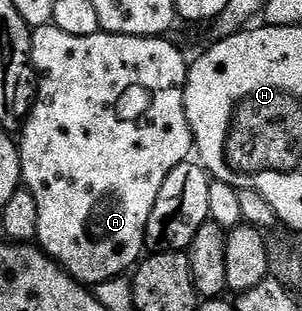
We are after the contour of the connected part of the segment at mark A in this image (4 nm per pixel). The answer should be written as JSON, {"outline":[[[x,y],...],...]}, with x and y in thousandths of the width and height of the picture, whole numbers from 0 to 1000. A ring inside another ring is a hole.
{"outline":[[[179,77],[119,84],[106,93],[103,209],[116,215],[123,241],[123,286],[116,328],[103,341],[103,370],[79,392],[56,444],[63,553],[73,595],[103,621],[109,643],[123,643],[126,788],[265,913],[311,913],[417,884],[424,878],[417,868],[430,871],[477,826],[480,733],[493,720],[493,682],[507,682],[507,656],[520,656],[520,617],[533,617],[546,566],[560,566],[560,553],[573,553],[586,527],[636,505],[646,444],[632,434],[632,402],[606,331],[606,273],[619,264],[626,199],[623,190],[606,190],[606,170],[596,151],[540,116],[457,122],[338,103],[308,116],[228,116],[228,103],[202,103],[202,90],[189,90]]]}

